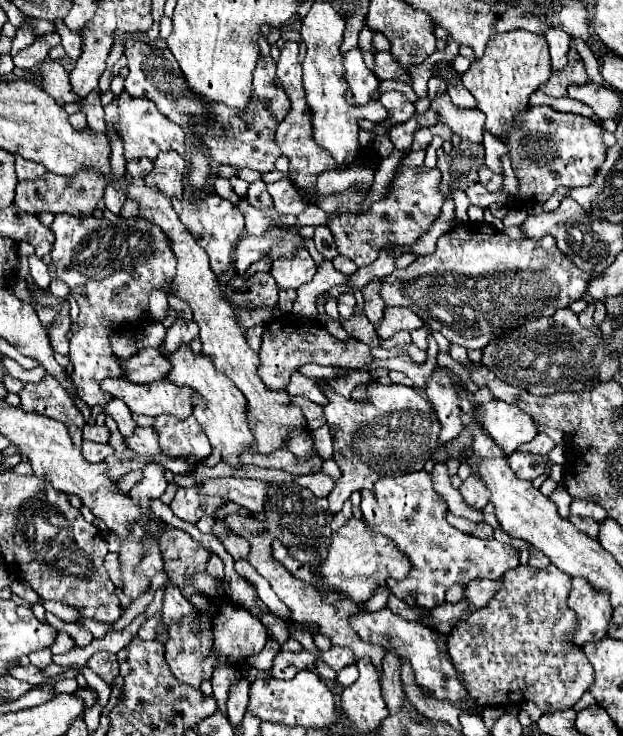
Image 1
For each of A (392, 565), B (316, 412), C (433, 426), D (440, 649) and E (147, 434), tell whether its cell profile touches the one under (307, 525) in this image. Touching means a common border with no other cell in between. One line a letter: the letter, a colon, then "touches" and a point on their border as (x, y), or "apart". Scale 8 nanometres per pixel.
A: touches (311, 564)
B: apart
C: touches (328, 505)
D: touches (360, 636)
E: apart

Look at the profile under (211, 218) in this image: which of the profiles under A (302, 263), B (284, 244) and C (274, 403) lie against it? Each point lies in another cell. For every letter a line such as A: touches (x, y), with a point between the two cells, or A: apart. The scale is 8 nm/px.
A: apart
B: touches (234, 250)
C: touches (194, 238)

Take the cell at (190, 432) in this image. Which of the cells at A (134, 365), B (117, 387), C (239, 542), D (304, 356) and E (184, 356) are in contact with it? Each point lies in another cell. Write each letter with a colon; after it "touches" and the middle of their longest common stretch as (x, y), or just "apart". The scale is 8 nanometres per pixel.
A: apart
B: touches (174, 416)
C: apart
D: apart
E: touches (202, 430)

